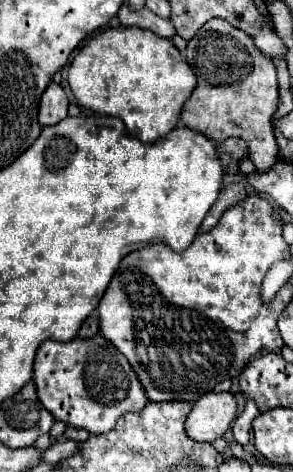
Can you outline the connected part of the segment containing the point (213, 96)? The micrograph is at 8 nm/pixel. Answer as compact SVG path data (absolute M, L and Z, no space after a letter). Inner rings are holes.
M219 18L209 20L193 36L193 40L189 40L185 60L197 76L197 86L181 112L181 120L185 122L185 126L193 132L201 132L213 142L223 142L231 136L243 138L249 144L249 158L255 162L257 170L267 170L269 166L273 166L273 162L277 160L277 142L271 124L271 118L277 110L277 76L273 62L253 46L253 40L245 32L229 26L229 22Z

